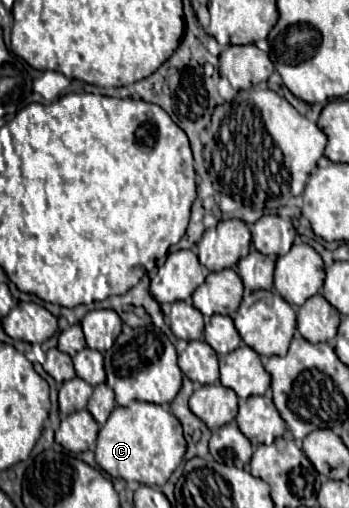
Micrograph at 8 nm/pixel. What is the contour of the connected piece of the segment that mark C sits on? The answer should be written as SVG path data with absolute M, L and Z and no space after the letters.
M131 401L127 407L115 407L113 413L109 415L107 423L101 427L99 437L97 437L95 461L111 477L121 477L127 483L137 481L137 483L149 485L149 487L163 487L167 483L169 475L181 463L183 453L185 453L185 439L183 439L183 429L181 429L181 423L177 421L177 417L161 405Z

